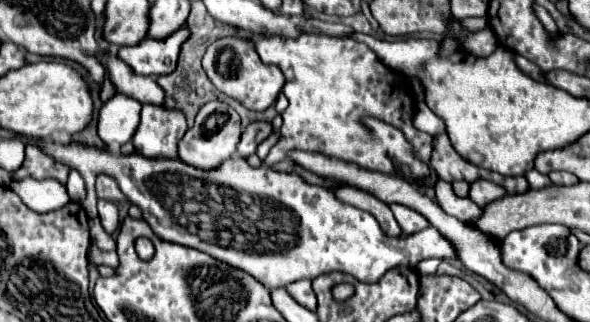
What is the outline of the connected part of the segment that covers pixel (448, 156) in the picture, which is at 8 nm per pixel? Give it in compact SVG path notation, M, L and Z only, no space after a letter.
M436 136L436 146L434 146L434 154L432 154L432 166L438 174L438 178L444 178L446 182L456 182L456 180L466 180L466 182L474 182L478 178L486 178L492 180L500 186L506 188L508 194L516 194L516 178L508 178L508 176L500 176L496 172L490 170L482 170L474 164L468 164L468 160L464 160L454 146L450 144L448 136Z

